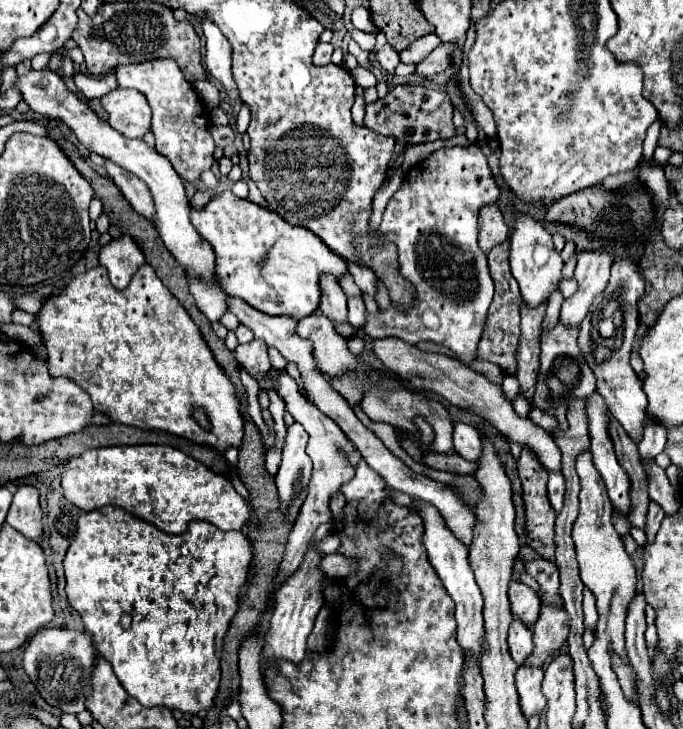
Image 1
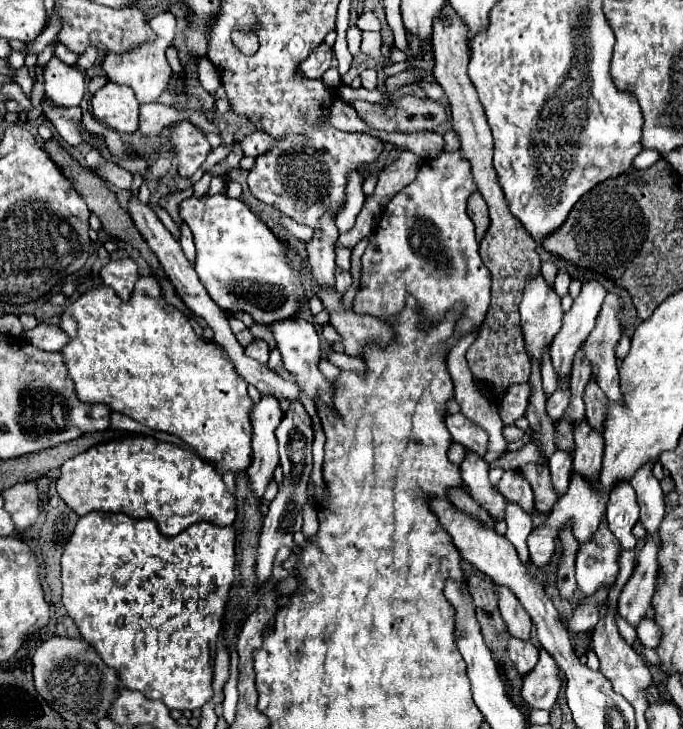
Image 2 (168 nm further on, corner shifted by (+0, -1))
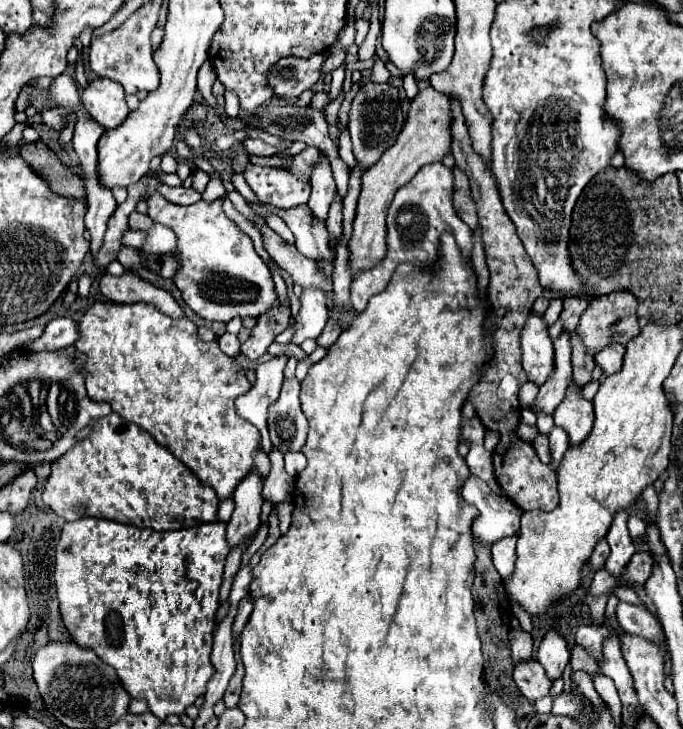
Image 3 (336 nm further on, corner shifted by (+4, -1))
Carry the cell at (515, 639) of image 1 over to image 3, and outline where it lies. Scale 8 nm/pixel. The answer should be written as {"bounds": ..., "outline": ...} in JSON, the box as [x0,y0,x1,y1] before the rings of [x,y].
{"bounds":[514,659,552,701],"outline":[[[534,659],[514,665],[514,683],[522,691],[522,695],[528,697],[530,701],[548,695],[550,685],[552,685],[550,679],[546,677],[542,665]]]}

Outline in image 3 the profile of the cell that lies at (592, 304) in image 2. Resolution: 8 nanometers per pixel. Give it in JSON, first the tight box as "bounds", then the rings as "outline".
{"bounds":[532,331,572,413],"outline":[[[562,331],[560,337],[554,341],[554,371],[550,379],[540,387],[540,393],[532,405],[532,411],[540,409],[544,413],[554,413],[554,409],[562,403],[570,381],[572,381],[572,337],[570,333]]]}

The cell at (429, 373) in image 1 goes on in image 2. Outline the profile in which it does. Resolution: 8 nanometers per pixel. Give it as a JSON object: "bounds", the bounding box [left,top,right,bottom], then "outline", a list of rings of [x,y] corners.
{"bounds":[312,277,392,357],"outline":[[[312,277],[312,291],[328,311],[330,325],[340,335],[346,355],[356,357],[362,349],[362,343],[366,341],[390,341],[392,331],[384,321],[378,321],[378,317],[364,317],[360,313],[354,313],[352,307],[344,309],[342,293],[338,293],[336,289],[318,289]]]}

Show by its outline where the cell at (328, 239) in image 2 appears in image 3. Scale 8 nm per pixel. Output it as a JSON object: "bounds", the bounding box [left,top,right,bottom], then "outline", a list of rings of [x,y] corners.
{"bounds":[306,155,336,221],"outline":[[[322,155],[322,161],[318,163],[318,169],[314,169],[314,173],[312,173],[310,185],[312,185],[312,193],[310,193],[310,199],[306,205],[308,205],[314,219],[326,221],[328,209],[330,209],[334,195],[336,195],[336,183],[332,179],[330,163],[324,155]]]}

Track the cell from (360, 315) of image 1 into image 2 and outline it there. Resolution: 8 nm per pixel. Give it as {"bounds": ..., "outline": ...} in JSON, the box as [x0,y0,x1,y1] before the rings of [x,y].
{"bounds":[334,267,352,293],"outline":[[[336,267],[334,275],[336,275],[336,289],[338,289],[340,293],[344,293],[344,291],[350,287],[350,283],[352,283],[350,273],[346,273],[346,271],[342,271],[340,267]]]}

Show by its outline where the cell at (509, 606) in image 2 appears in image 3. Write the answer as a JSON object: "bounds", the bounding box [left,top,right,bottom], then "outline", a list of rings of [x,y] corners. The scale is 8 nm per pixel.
{"bounds":[508,627,532,663],"outline":[[[512,627],[508,633],[508,639],[510,639],[510,649],[512,649],[512,659],[516,663],[532,657],[532,637],[528,631],[520,627]]]}

